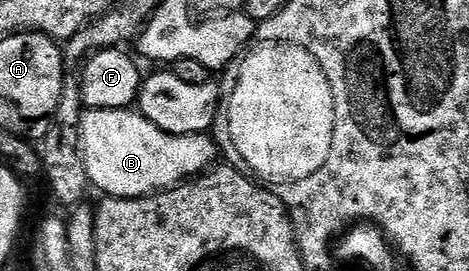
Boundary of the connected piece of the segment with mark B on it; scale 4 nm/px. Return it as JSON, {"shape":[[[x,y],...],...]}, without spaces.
{"shape":[[[91,108],[83,111],[80,125],[82,142],[82,161],[86,167],[86,178],[106,196],[115,196],[121,200],[141,200],[144,196],[174,188],[185,180],[193,180],[215,167],[220,151],[209,135],[177,136],[160,130],[148,122],[142,113],[130,108]]]}

